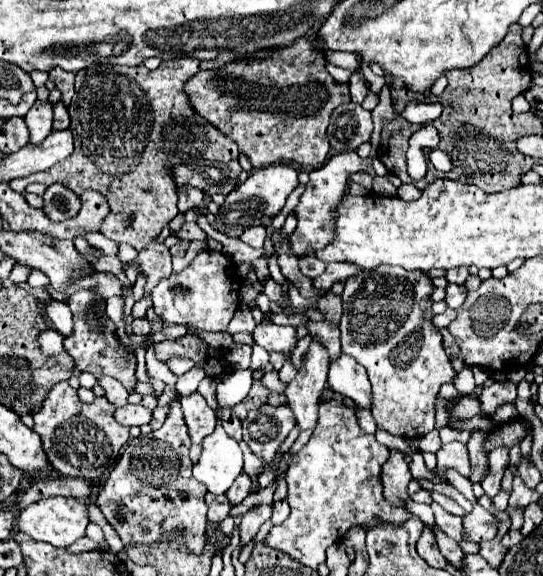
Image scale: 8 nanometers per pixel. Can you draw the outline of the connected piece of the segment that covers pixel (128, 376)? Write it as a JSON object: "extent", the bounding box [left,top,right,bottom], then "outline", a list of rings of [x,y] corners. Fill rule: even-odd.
{"extent":[64,291,136,393],"outline":[[[78,291],[68,299],[68,307],[72,311],[72,319],[74,319],[74,327],[72,327],[72,335],[64,339],[64,349],[74,357],[76,367],[80,371],[88,371],[94,377],[102,377],[102,375],[110,375],[114,379],[118,379],[128,393],[132,393],[136,389],[136,357],[124,349],[116,337],[114,331],[114,323],[106,317],[104,323],[92,325],[86,323],[86,307],[90,307],[90,303],[96,303],[98,299],[94,299],[94,293],[90,291]]]}

